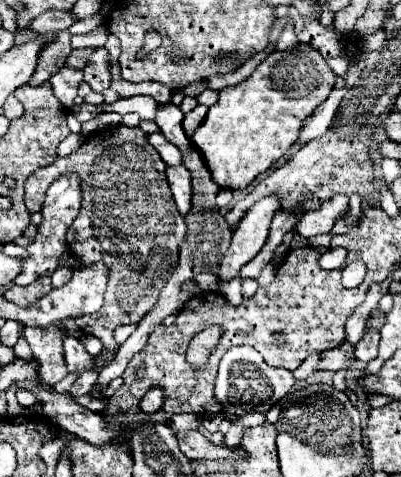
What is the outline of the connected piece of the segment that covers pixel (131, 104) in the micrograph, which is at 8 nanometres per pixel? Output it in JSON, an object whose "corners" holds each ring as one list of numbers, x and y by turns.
{"corners":[[131,96,131,98,117,100,113,104,113,112,119,112,119,114,137,112,141,116,141,120,153,120,155,108,157,108,157,102,151,96]]}

